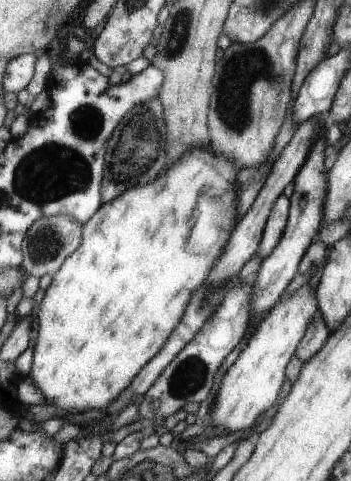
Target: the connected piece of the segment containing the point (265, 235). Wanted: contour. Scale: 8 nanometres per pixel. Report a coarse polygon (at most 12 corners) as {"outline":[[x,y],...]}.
{"outline":[[290,200],[270,208],[255,254],[260,264],[278,245]]}

